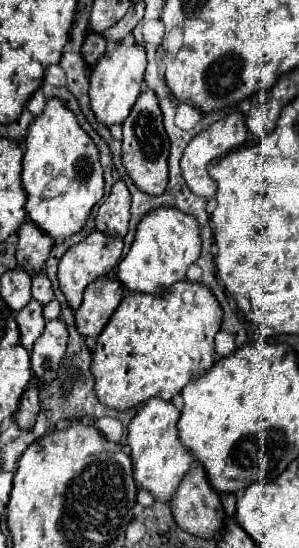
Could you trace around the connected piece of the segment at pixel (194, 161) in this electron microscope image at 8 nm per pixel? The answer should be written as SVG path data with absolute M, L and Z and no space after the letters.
M229 114L227 118L215 122L213 126L209 126L209 128L203 130L201 134L197 134L197 136L191 140L191 144L185 148L183 158L181 158L181 172L183 172L183 178L185 178L187 186L189 186L189 190L191 190L193 194L205 198L205 200L213 198L215 192L217 192L217 184L215 184L215 180L211 180L211 176L207 174L209 162L215 160L215 158L225 156L225 154L231 152L233 148L243 146L245 138L247 138L247 126L245 126L245 120L243 120L241 114Z

